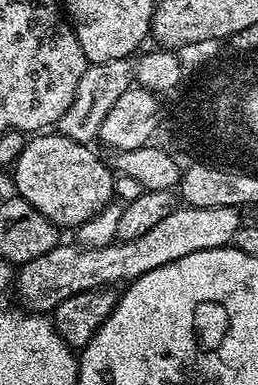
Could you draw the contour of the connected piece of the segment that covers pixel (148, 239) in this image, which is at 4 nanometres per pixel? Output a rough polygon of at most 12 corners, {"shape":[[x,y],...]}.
{"shape":[[177,206],[141,238],[61,242],[17,272],[35,314],[226,248],[238,207]]}

